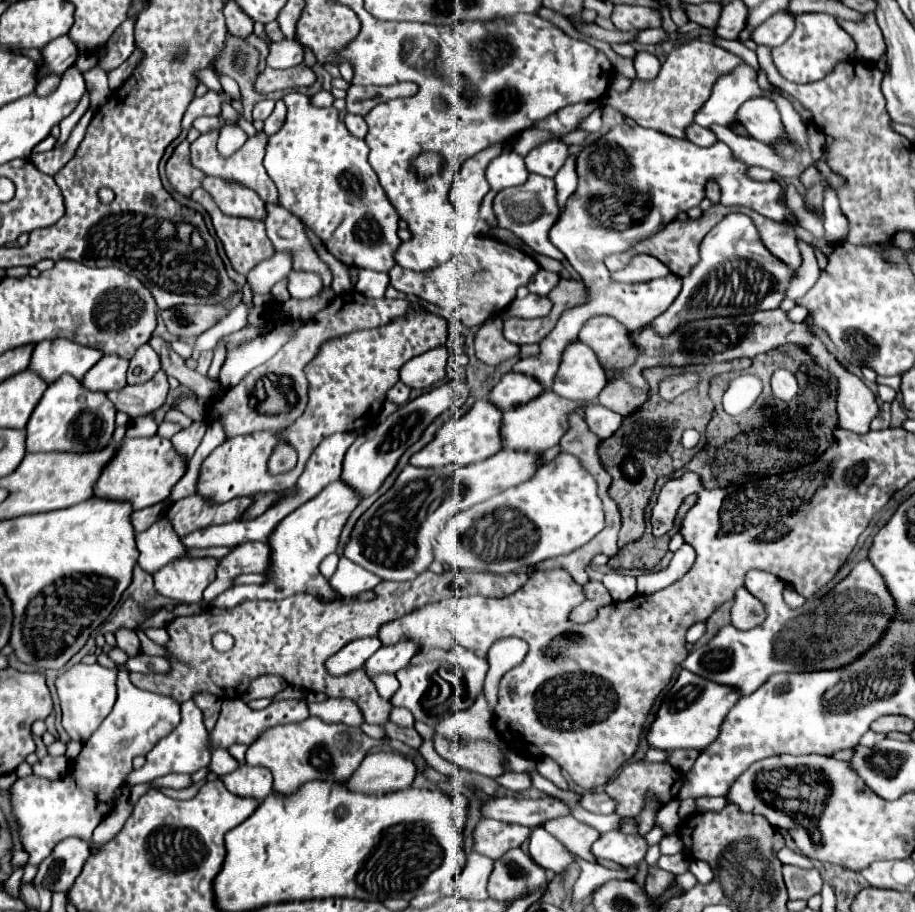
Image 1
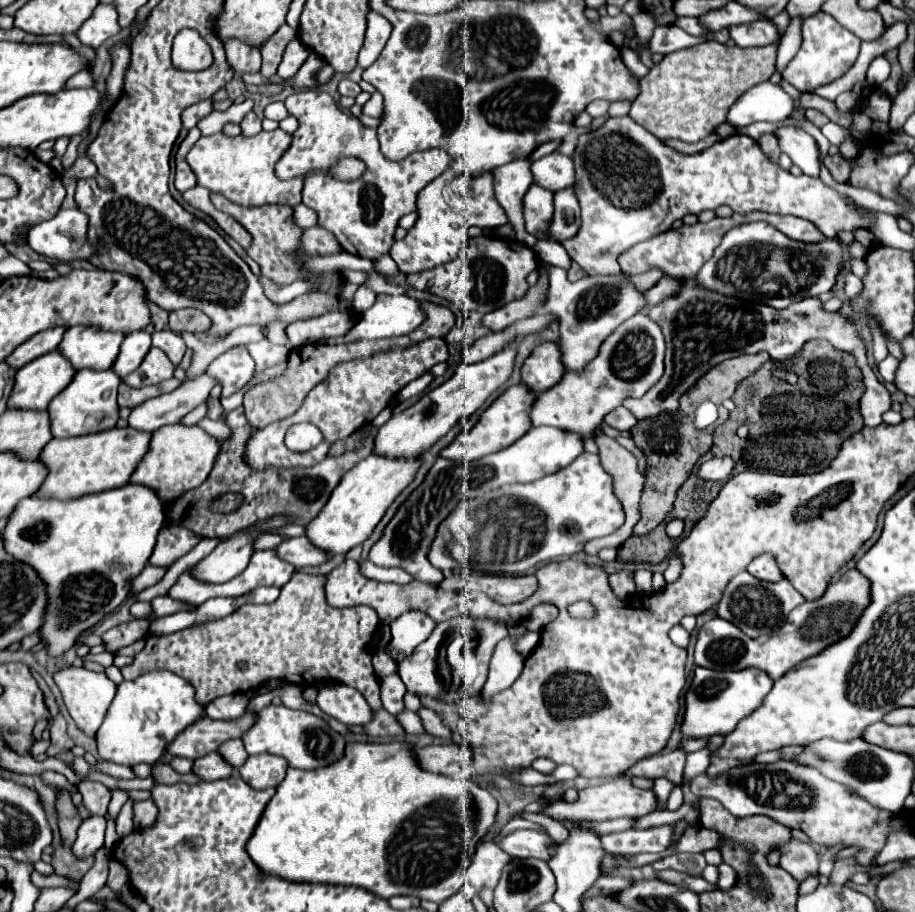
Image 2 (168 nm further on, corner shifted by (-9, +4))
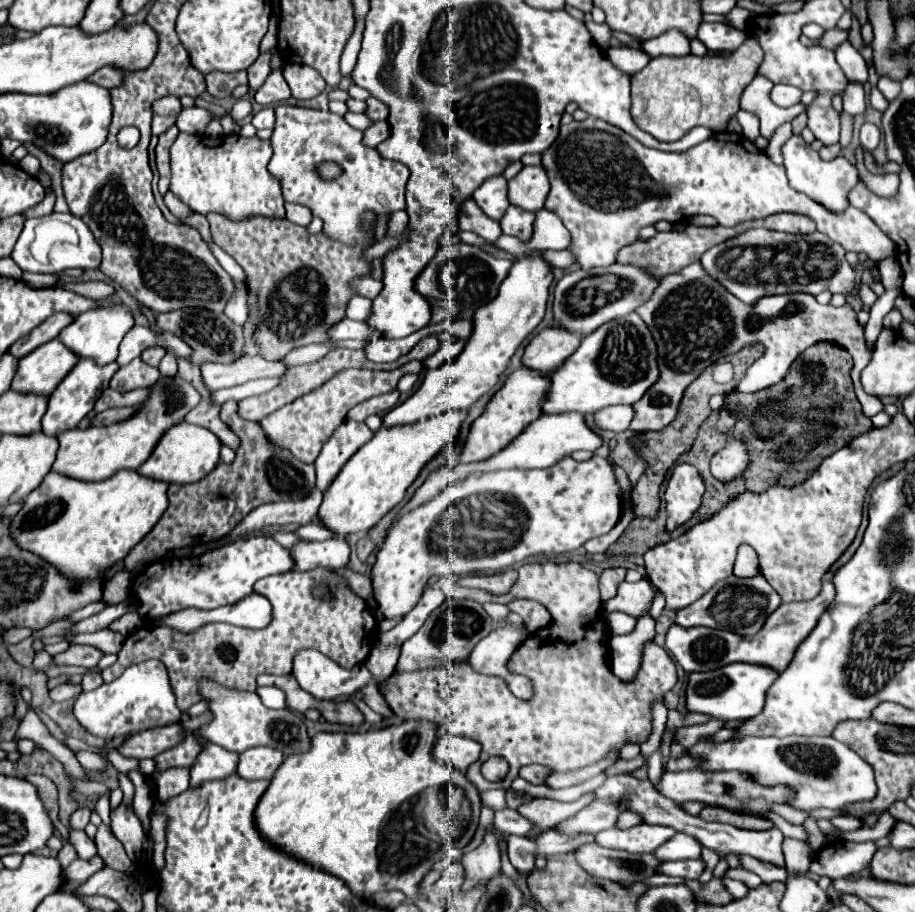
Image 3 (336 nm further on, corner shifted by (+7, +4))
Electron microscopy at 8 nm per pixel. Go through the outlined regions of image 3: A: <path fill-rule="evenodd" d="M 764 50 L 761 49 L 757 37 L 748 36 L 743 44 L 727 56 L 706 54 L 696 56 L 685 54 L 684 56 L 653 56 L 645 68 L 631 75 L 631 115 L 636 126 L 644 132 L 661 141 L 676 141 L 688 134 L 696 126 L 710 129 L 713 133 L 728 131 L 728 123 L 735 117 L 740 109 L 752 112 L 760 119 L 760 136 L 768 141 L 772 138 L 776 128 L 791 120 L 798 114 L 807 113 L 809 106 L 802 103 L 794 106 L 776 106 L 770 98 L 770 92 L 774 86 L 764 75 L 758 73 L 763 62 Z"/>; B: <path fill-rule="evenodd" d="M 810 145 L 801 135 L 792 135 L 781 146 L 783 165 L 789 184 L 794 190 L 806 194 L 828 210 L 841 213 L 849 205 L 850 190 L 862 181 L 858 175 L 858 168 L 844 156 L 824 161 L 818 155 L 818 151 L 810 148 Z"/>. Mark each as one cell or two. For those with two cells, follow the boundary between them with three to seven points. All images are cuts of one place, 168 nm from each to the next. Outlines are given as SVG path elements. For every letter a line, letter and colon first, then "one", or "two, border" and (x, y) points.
A: two, border (757, 72), (741, 93), (739, 102), (741, 108)
B: one

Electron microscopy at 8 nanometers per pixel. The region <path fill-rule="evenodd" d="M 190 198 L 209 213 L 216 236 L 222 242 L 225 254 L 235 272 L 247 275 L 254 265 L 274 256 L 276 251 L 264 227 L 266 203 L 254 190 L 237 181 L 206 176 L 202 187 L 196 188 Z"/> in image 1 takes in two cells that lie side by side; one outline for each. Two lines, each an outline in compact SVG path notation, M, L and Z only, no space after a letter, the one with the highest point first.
M206 176L202 187L211 194L222 213L264 221L266 203L251 188L247 188L237 181L214 176Z
M203 187L196 188L190 198L209 213L216 236L222 242L225 254L235 272L247 275L254 268L254 265L274 256L276 251L272 246L271 240L267 237L264 221L222 213L222 210L216 206L211 194L207 193L207 190L204 190Z

